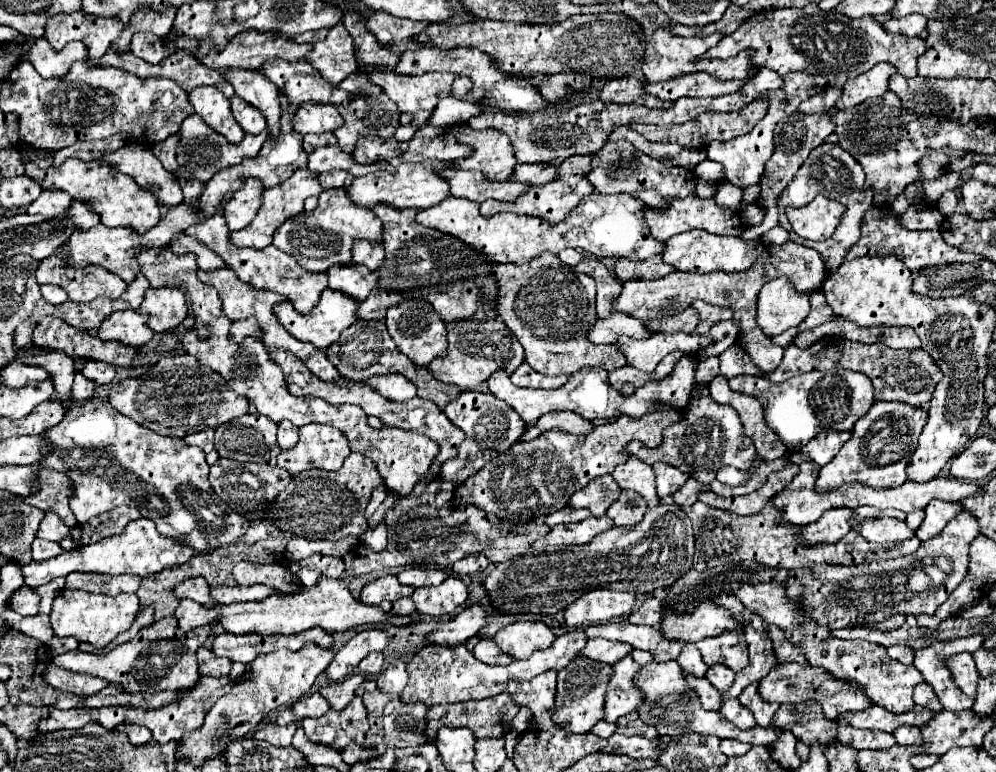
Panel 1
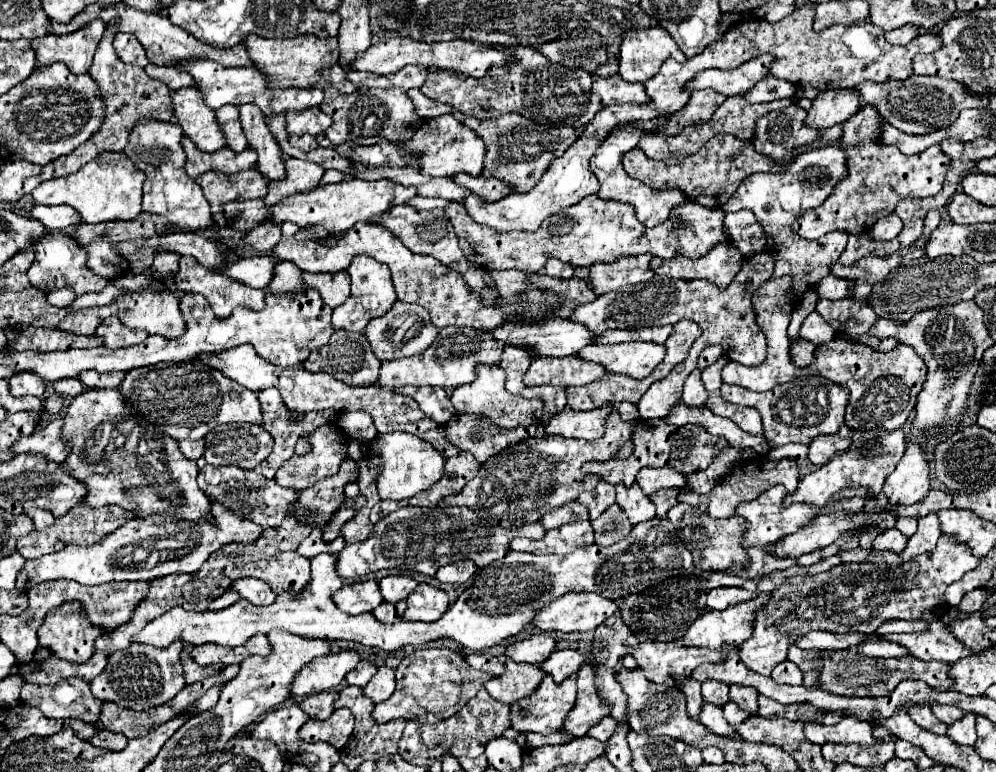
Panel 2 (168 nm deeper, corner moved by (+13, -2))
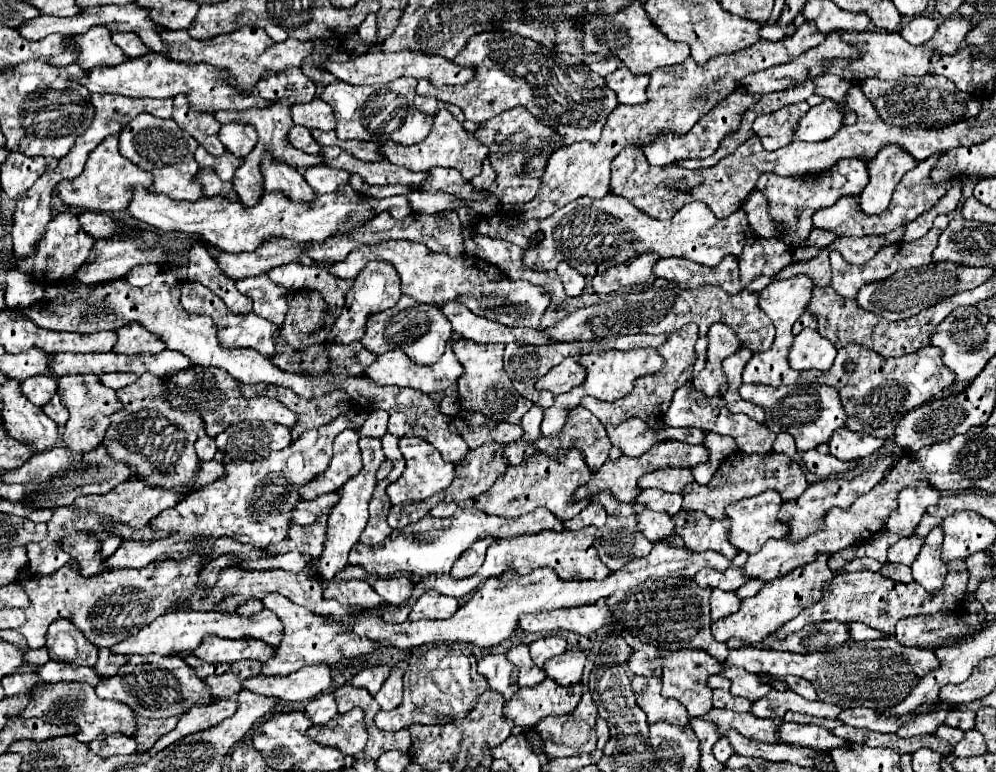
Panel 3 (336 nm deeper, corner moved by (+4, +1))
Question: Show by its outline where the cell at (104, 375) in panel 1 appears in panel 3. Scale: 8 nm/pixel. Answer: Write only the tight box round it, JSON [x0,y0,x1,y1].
[101,373,137,389]

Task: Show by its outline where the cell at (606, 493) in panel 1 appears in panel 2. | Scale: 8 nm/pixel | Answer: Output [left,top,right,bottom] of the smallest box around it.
[576,480,616,520]

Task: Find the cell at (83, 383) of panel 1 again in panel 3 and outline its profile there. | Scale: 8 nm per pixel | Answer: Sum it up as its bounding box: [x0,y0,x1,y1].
[43,395,69,425]

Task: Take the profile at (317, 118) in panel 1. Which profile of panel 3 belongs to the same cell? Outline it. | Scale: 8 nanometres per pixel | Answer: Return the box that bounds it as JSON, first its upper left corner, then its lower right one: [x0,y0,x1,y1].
[291,97,335,131]

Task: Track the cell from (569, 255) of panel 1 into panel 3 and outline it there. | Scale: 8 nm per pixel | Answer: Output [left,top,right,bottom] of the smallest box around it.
[557,263,585,297]

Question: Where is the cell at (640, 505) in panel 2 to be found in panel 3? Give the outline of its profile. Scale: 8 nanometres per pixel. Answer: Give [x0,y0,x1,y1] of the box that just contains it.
[637,509,673,543]

